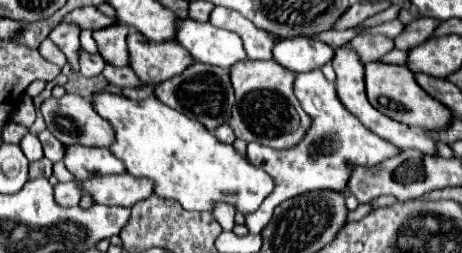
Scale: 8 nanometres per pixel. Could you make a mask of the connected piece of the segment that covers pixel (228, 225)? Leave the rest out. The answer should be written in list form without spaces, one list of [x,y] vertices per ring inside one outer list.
[[[215,204],[211,214],[215,214],[215,218],[217,218],[217,222],[221,224],[223,230],[231,230],[233,228],[235,212],[231,212],[231,208],[227,208],[227,204]]]

